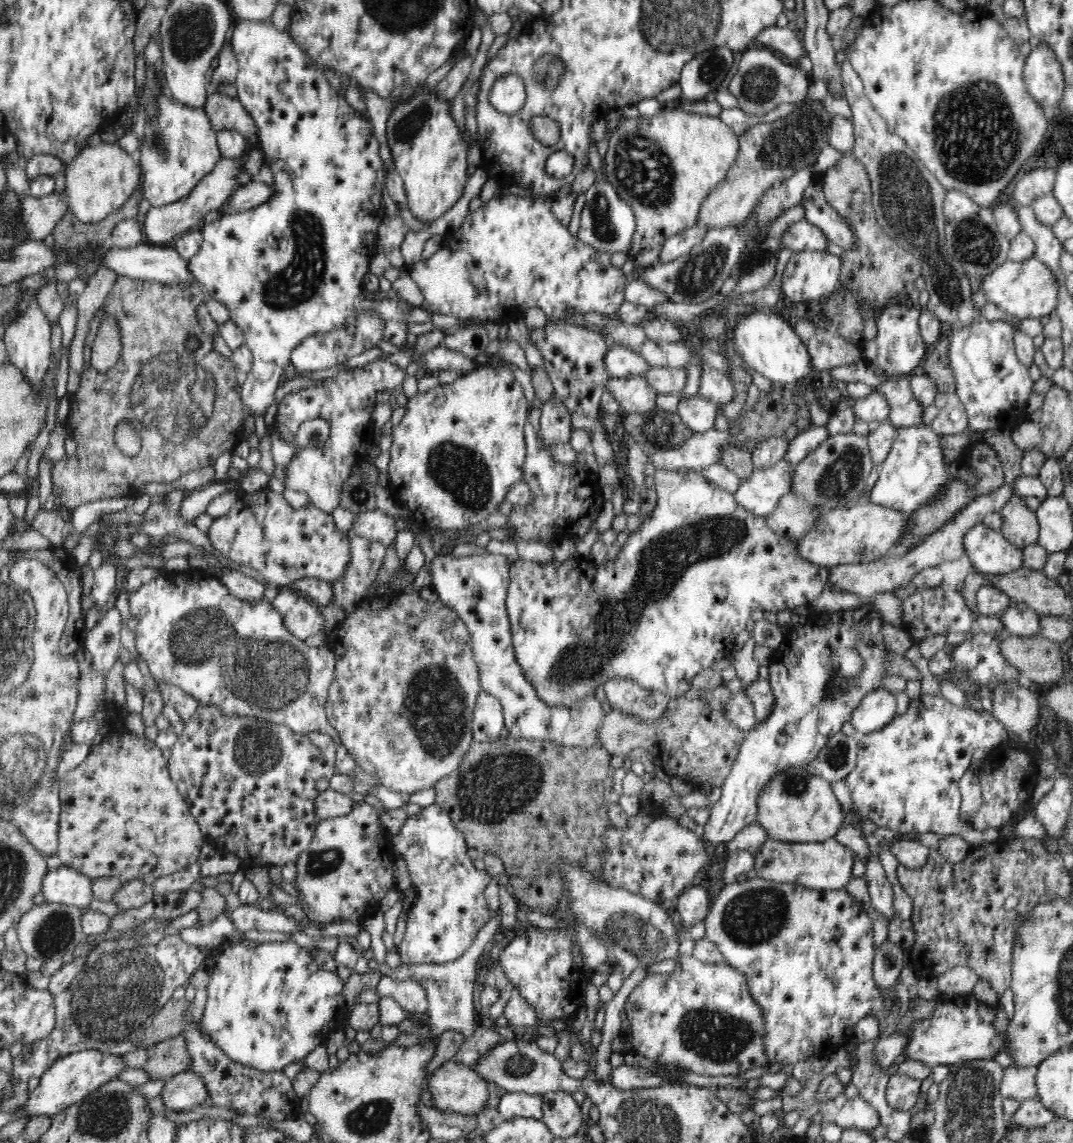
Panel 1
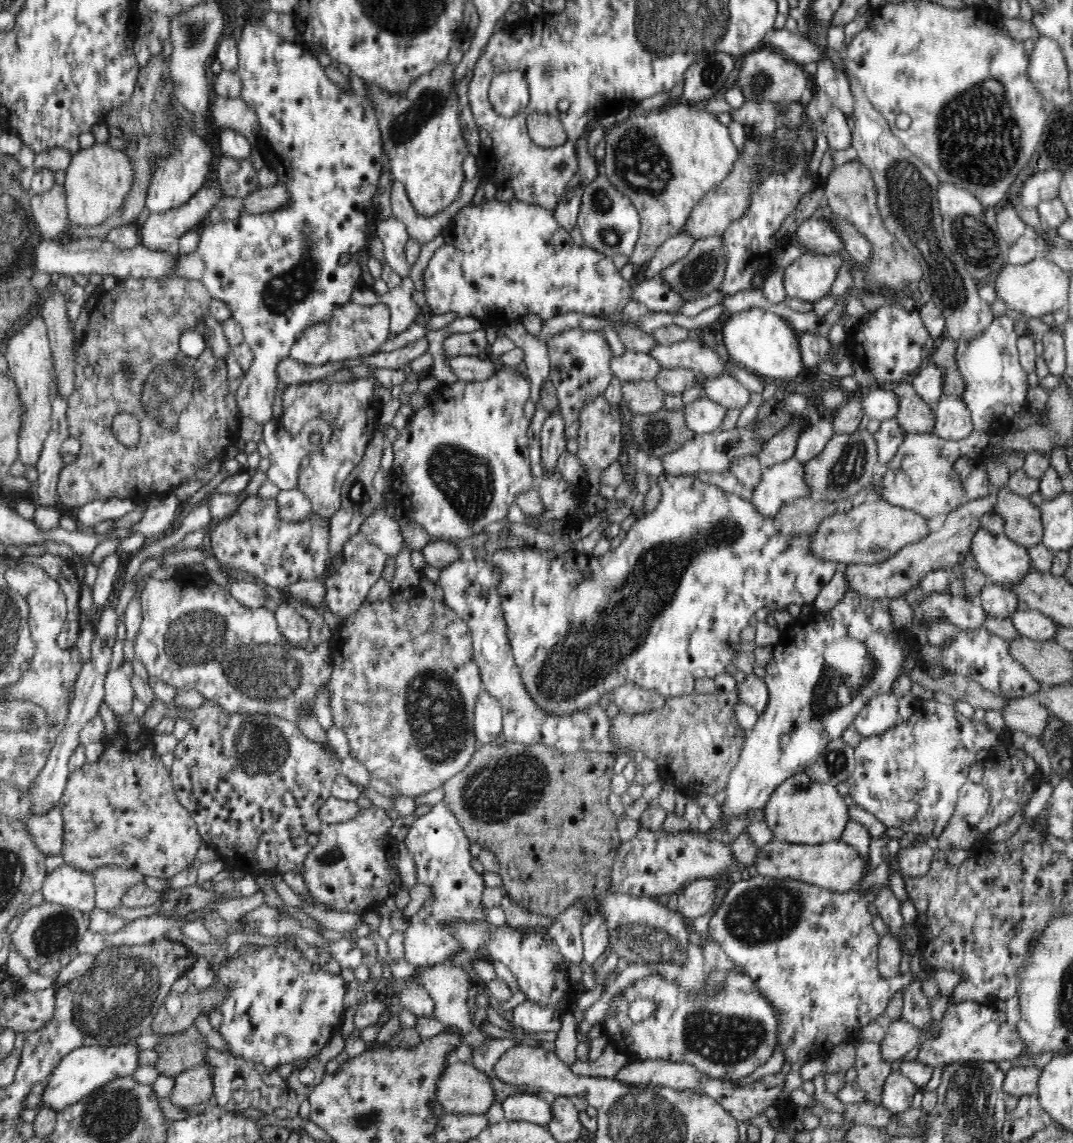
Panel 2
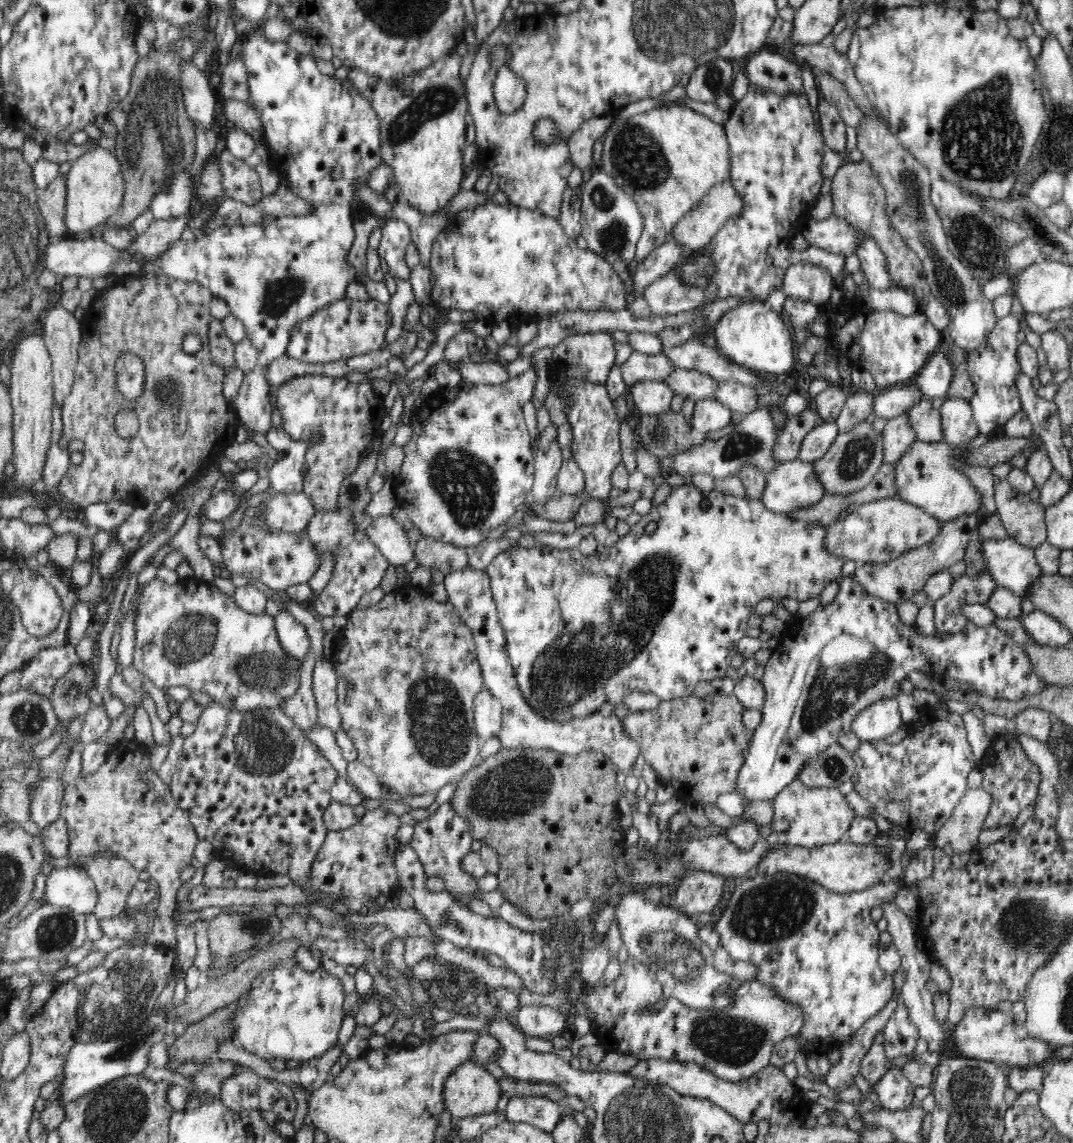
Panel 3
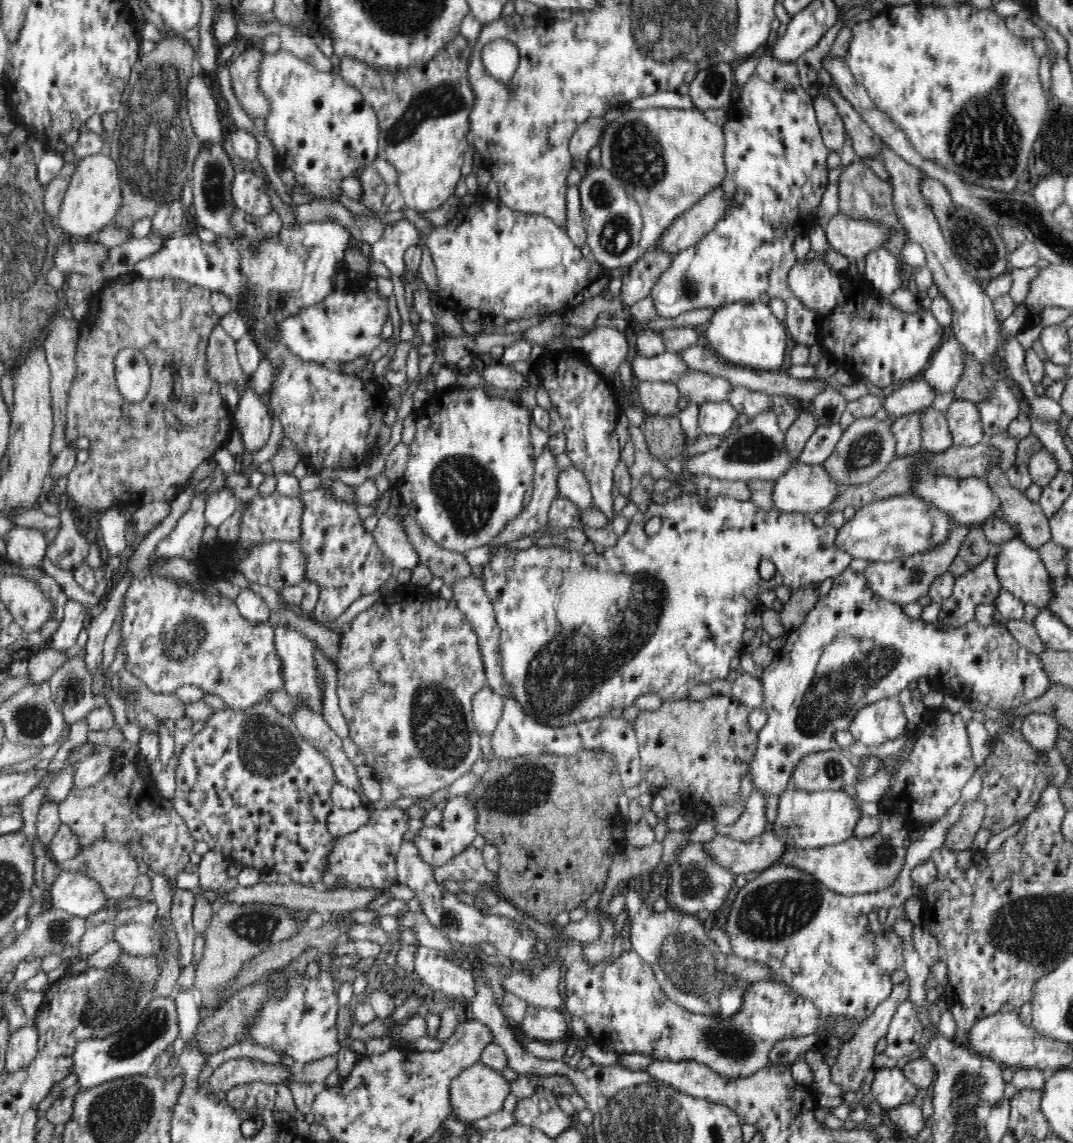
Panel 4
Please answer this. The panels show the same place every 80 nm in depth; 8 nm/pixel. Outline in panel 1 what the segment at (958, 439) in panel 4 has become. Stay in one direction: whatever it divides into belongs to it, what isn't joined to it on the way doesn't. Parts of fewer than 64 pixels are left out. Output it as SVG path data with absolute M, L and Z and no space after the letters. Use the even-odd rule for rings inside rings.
M956 392L938 393L934 404L938 408L938 414L929 426L940 436L960 434L969 426L968 415Z

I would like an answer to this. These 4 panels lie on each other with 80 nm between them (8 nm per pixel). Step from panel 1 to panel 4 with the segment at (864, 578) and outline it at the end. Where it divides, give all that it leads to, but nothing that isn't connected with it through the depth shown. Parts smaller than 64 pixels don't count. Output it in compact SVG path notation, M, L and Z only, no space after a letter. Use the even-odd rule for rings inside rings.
M958 523L953 526L952 532L948 534L946 542L942 542L942 546L926 550L926 552L918 552L902 559L894 559L890 562L870 562L862 575L866 577L866 583L870 585L874 594L880 598L902 606L916 603L920 596L928 595L930 584L938 576L942 576L948 571L954 557L959 554L959 546L966 538L969 528L970 525L968 524Z

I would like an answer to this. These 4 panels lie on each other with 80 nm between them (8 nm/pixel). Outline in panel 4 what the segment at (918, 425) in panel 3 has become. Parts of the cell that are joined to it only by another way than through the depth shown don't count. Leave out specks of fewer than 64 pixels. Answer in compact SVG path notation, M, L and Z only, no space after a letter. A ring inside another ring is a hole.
M931 406L920 410L920 429L922 429L921 446L931 453L946 452L953 447L952 435L948 429L945 412Z

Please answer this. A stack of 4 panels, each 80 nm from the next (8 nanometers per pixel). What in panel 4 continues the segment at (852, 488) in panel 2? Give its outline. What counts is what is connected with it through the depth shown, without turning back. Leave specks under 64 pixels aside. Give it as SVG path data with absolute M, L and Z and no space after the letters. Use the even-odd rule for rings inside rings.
M874 415L858 418L844 432L838 440L834 452L828 456L826 462L822 462L826 473L838 483L838 486L846 485L856 488L874 480L890 461L896 458L896 437L890 429L890 425L883 420L877 420Z

